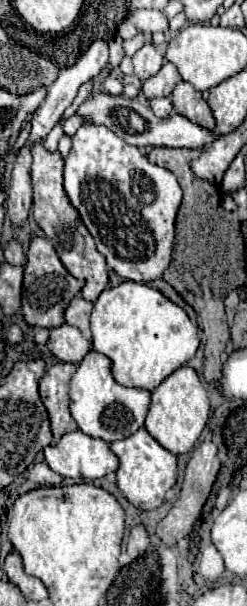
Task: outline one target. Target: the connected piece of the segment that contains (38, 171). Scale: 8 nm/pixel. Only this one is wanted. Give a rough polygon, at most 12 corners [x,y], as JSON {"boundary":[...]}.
{"boundary":[[44,140],[32,154],[32,216],[96,302],[106,258],[70,204],[64,158]]}

